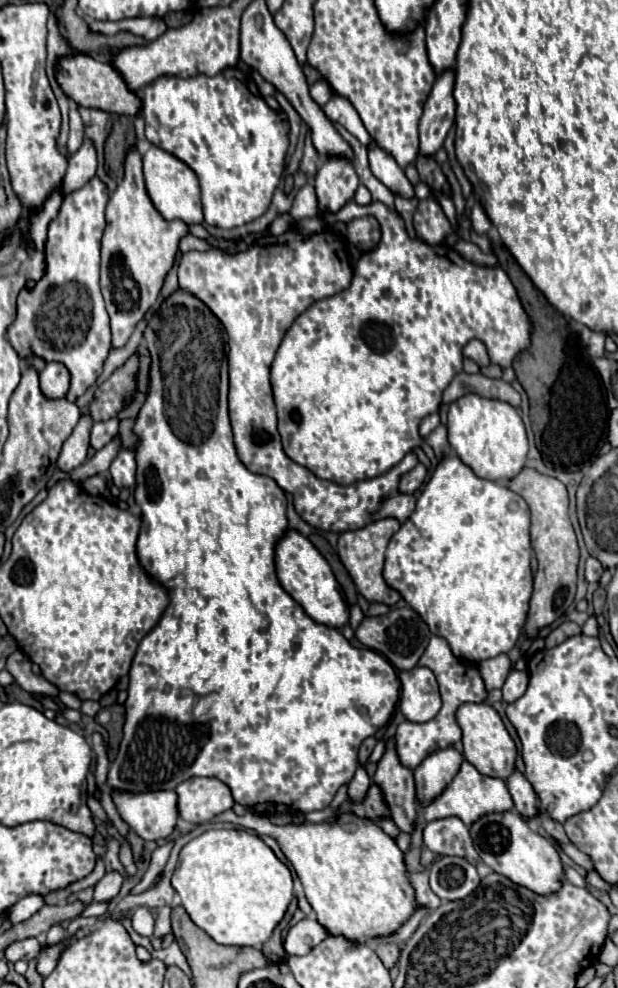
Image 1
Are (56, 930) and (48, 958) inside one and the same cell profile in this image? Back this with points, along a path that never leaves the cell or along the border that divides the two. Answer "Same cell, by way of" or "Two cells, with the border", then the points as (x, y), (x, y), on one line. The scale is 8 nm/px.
Two cells, with the border (43, 943), (47, 945), (47, 947), (57, 945), (57, 943), (65, 939), (67, 934)

